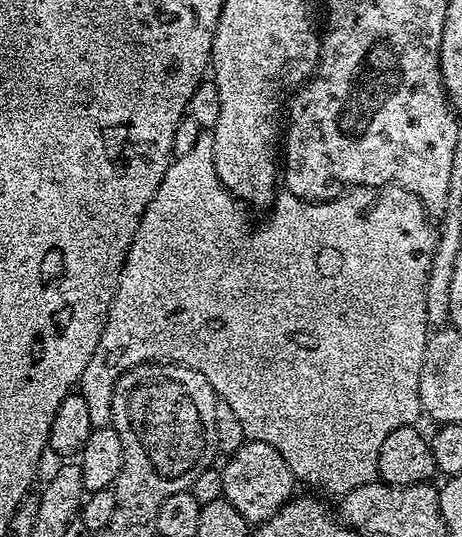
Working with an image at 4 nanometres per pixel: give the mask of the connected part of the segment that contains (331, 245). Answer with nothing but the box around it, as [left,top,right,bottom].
[79,131,434,496]

